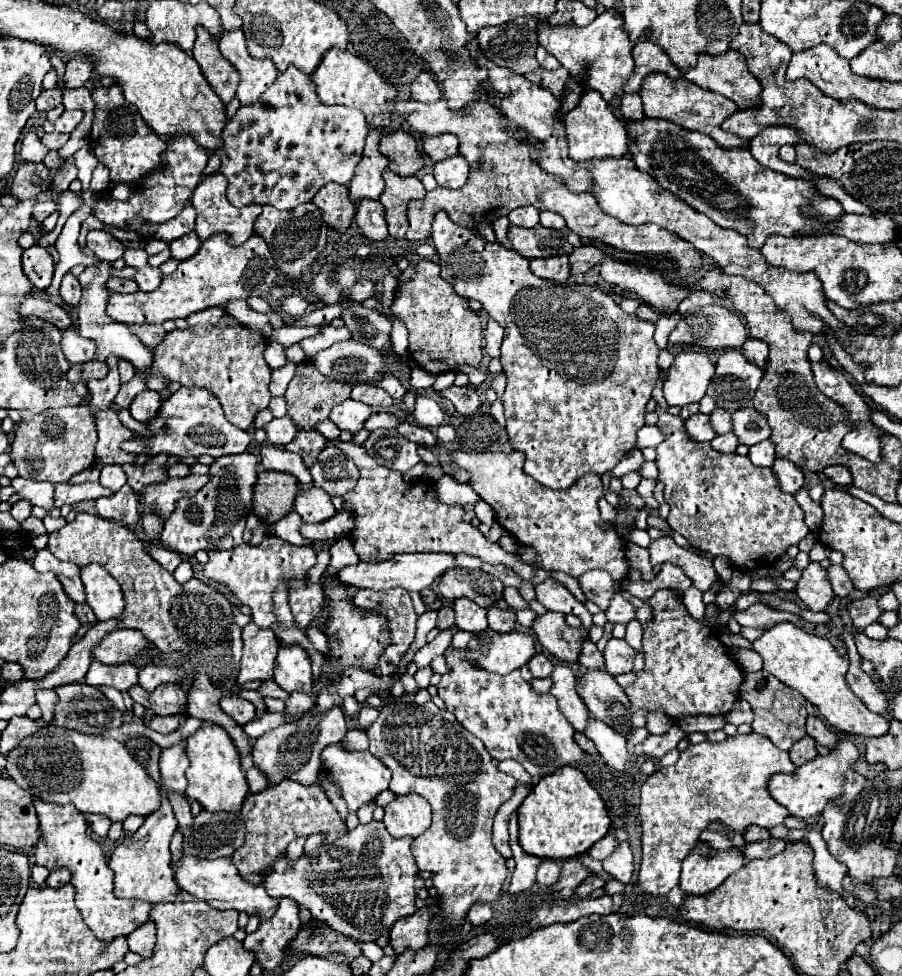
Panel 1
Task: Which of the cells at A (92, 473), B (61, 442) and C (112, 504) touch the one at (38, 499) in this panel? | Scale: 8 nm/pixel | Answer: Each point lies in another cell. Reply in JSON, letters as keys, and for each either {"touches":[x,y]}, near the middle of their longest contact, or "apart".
{"A":"apart","B":{"touches":[36,480]},"C":"apart"}

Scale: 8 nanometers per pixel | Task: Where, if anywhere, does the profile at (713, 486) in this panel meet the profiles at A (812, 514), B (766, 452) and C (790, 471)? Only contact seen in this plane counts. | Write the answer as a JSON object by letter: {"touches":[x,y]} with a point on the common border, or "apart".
{"A":{"touches":[803,513]},"B":{"touches":[756,464]},"C":{"touches":[778,483]}}

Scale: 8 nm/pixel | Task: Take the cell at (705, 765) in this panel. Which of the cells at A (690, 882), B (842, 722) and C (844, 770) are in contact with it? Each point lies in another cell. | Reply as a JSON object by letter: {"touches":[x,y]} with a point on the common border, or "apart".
{"A":{"touches":[684,860]},"B":"apart","C":{"touches":[772,796]}}

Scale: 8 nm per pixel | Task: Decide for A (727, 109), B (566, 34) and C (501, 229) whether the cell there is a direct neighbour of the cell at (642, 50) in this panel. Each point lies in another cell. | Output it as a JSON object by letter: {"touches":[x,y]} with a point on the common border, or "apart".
{"A":{"touches":[654,72]},"B":{"touches":[631,71]},"C":"apart"}

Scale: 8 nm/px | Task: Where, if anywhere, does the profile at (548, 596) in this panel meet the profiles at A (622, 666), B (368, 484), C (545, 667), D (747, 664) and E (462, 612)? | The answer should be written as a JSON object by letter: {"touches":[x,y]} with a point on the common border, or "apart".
{"A":"apart","B":{"touches":[543,581]},"C":"apart","D":"apart","E":"apart"}

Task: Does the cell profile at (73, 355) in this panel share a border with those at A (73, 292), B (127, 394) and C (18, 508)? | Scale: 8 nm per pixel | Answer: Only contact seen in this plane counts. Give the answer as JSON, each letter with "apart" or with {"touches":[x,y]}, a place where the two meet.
{"A":"apart","B":"apart","C":"apart"}

